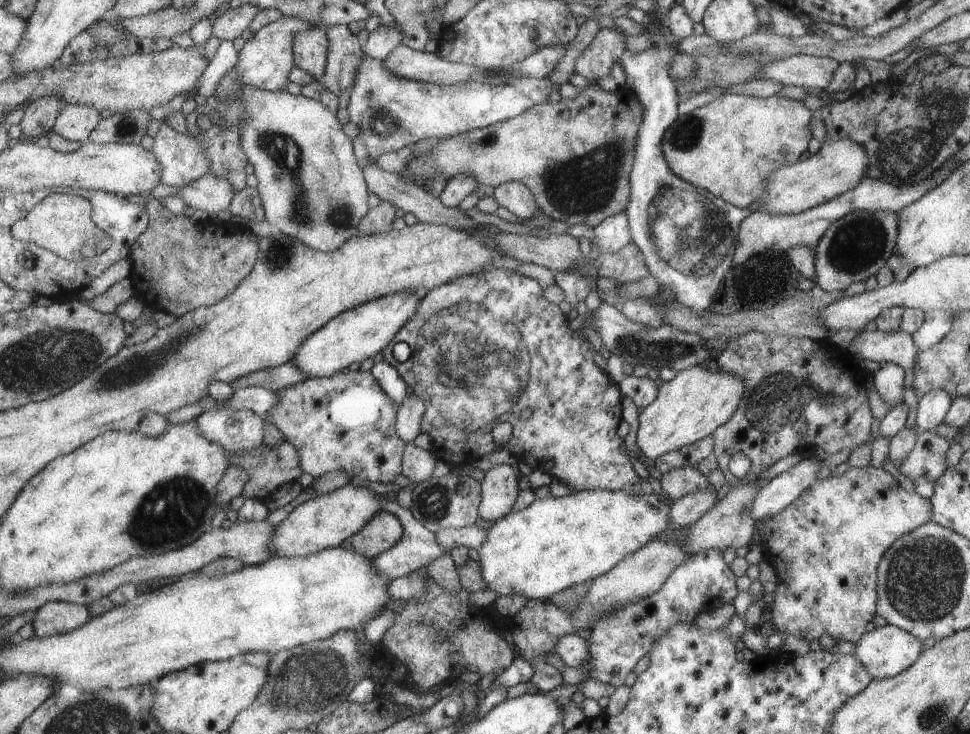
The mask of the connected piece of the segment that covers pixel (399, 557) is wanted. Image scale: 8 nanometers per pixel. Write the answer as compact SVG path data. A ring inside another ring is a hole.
M385 498L381 501L382 511L393 513L402 525L402 538L394 544L393 547L389 547L386 551L375 556L371 560L372 567L377 574L386 576L389 580L409 574L419 567L425 567L432 560L439 558L443 553L449 553L449 549L442 547L435 538L432 532L429 532L426 528L423 528L411 514L409 509L400 507L395 500L390 501Z

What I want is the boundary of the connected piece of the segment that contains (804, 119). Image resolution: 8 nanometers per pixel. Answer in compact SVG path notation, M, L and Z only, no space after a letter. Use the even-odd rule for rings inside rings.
M726 92L691 112L677 115L662 136L662 155L671 172L737 208L763 194L771 171L799 160L811 138L811 112L802 100Z

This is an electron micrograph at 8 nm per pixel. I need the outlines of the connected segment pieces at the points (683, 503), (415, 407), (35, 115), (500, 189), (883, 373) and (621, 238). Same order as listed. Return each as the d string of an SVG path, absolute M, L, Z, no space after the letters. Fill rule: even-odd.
M707 487L687 493L672 501L669 512L669 528L677 530L695 522L717 502L716 493L714 488Z
M411 392L397 405L397 435L404 443L411 443L420 433L423 411L423 402Z
M43 97L33 101L24 111L19 123L22 138L34 141L40 136L48 136L54 130L59 114L63 110L63 103L58 97Z
M519 181L501 183L493 189L494 198L499 207L507 208L511 214L528 219L538 209L531 191Z
M885 361L873 373L872 381L879 396L894 407L902 401L904 370L894 362Z
M624 211L606 216L597 227L593 227L593 239L600 252L614 253L631 242L630 226Z

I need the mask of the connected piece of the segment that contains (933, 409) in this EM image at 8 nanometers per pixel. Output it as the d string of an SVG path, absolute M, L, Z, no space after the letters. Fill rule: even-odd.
M931 389L917 401L915 414L919 431L934 431L943 422L953 402L950 395L943 389Z

